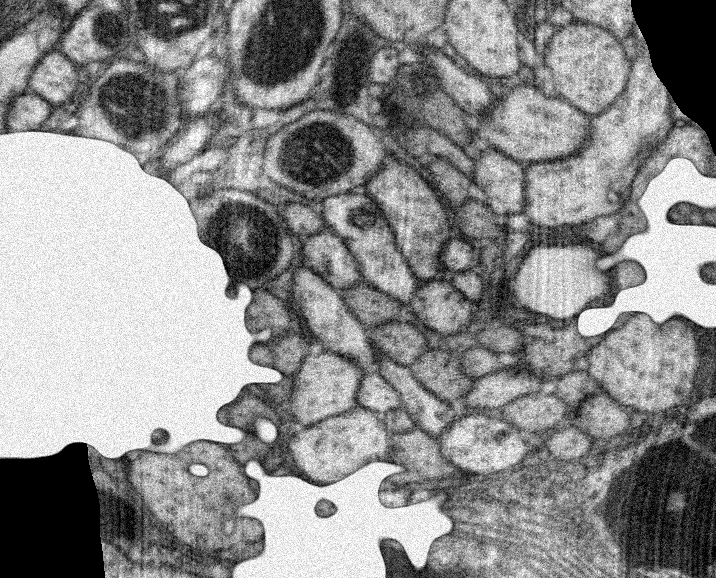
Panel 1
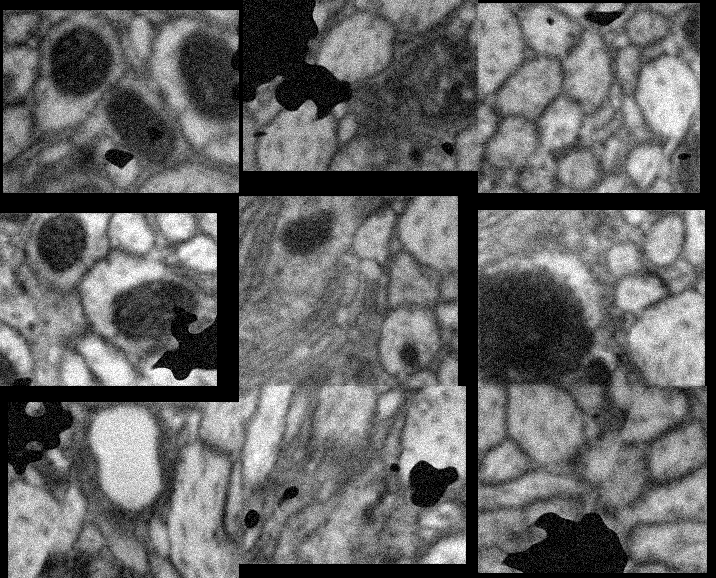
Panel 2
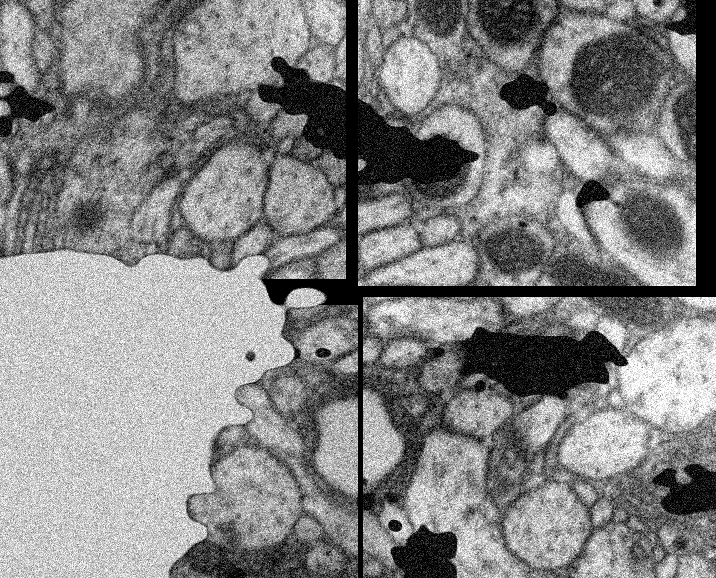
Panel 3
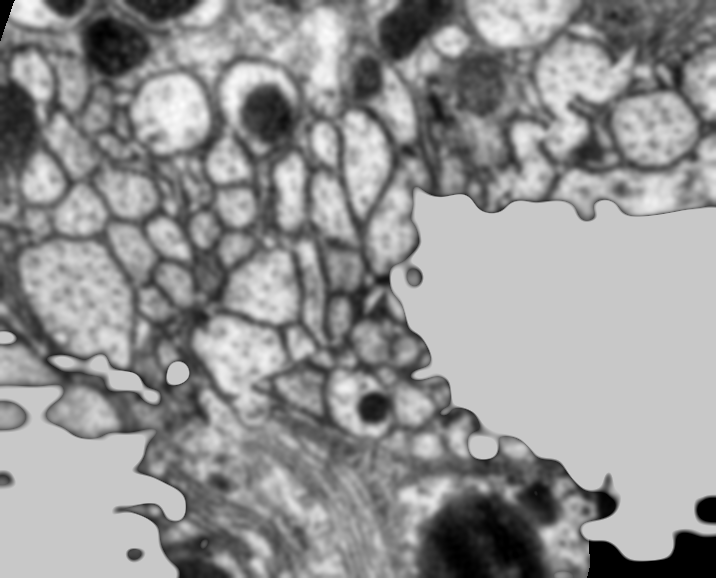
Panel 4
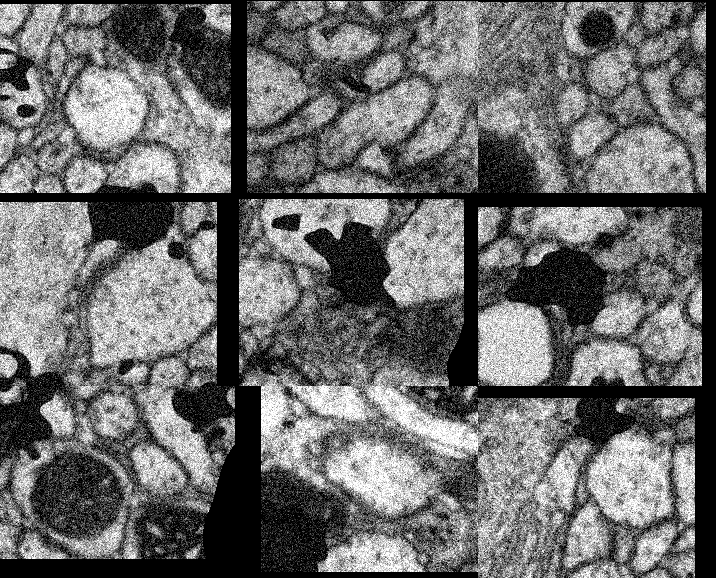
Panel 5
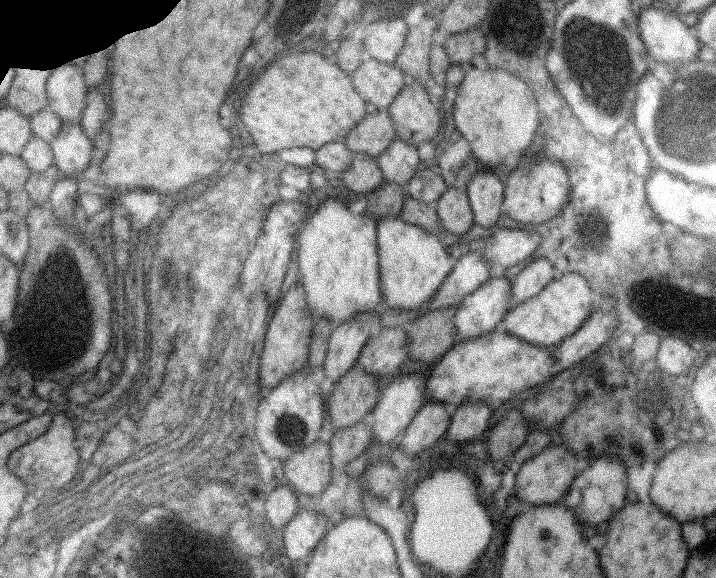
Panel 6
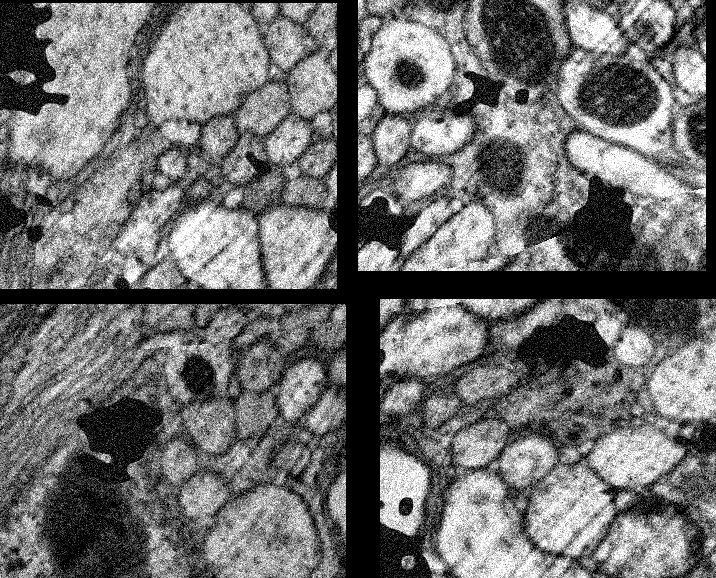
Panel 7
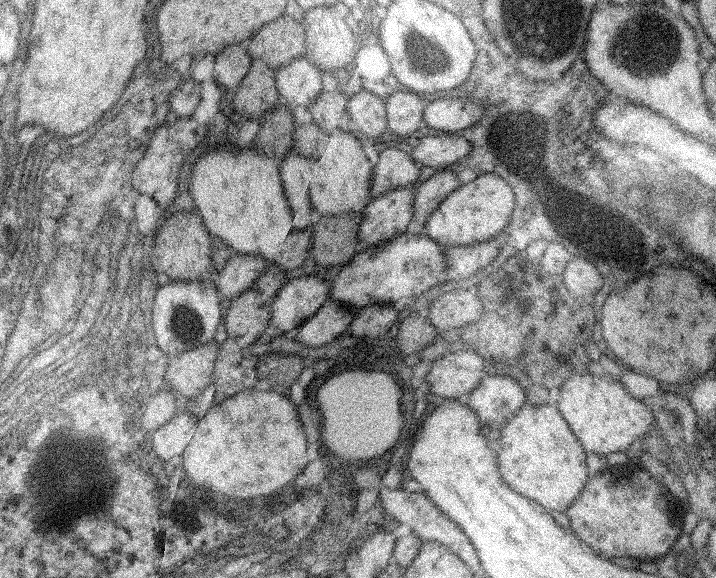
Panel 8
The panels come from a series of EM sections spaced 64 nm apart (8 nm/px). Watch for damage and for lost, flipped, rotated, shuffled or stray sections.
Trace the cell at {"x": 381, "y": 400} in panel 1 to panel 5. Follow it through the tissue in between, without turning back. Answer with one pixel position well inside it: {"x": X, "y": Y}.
{"x": 654, "y": 545}

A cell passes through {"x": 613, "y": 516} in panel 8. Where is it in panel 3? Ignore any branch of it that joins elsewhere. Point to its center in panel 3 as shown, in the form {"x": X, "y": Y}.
{"x": 617, "y": 562}

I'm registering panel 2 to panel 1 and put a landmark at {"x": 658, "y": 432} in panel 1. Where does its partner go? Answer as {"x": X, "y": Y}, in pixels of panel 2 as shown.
{"x": 608, "y": 330}

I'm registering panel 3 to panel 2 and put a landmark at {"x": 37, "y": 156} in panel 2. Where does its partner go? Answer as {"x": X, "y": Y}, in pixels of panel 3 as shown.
{"x": 525, "y": 330}

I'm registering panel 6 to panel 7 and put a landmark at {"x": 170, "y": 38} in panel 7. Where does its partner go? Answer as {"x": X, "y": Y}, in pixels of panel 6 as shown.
{"x": 260, "y": 97}

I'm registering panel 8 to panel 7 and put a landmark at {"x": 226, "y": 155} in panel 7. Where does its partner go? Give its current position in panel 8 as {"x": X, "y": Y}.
{"x": 242, "y": 81}

